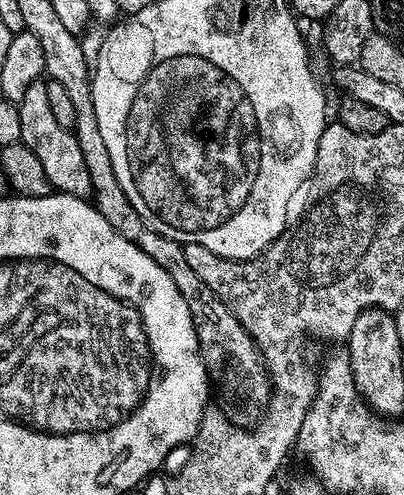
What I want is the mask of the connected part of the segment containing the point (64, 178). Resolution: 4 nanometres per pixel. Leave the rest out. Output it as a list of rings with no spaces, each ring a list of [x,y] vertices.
[[[44,79],[31,82],[27,94],[17,104],[19,110],[19,126],[21,127],[21,143],[30,148],[31,153],[39,158],[43,171],[53,192],[62,192],[80,200],[89,200],[93,195],[91,174],[87,174],[87,161],[83,158],[83,150],[79,150],[77,136],[70,129],[59,126],[51,105],[47,102],[47,83]]]

